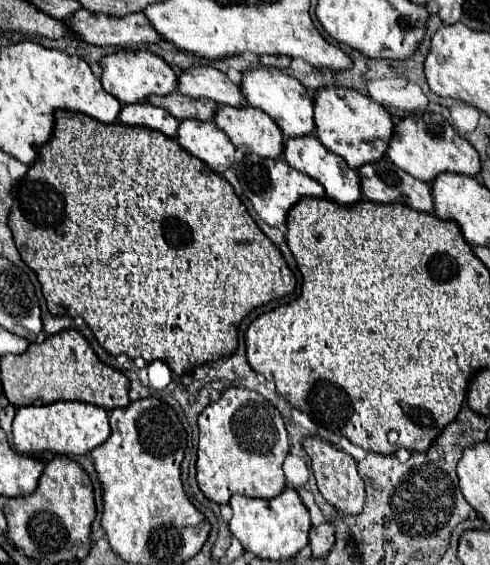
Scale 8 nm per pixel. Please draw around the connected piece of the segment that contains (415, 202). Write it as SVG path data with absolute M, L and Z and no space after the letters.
M389 159L359 167L363 197L375 203L407 203L415 211L433 211L431 185L411 177Z

